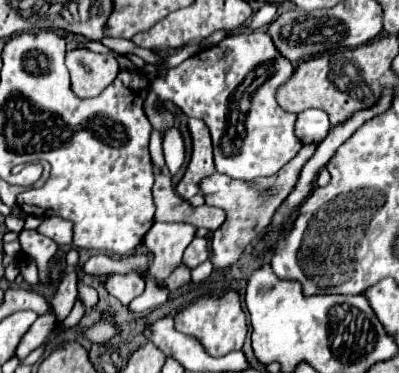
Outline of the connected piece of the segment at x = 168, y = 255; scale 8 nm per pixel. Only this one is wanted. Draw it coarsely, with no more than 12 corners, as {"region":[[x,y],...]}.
{"region":[[155,223],[143,239],[149,273],[167,279],[193,241],[189,223]]}

